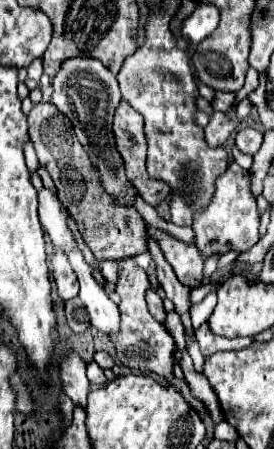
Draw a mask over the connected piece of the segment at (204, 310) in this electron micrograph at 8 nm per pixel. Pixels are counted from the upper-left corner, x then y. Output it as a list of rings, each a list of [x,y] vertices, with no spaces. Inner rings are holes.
[[[211,292],[205,296],[203,302],[195,304],[191,310],[191,320],[193,320],[193,328],[199,328],[205,320],[209,320],[209,314],[213,312],[213,306],[217,304],[217,292]]]

